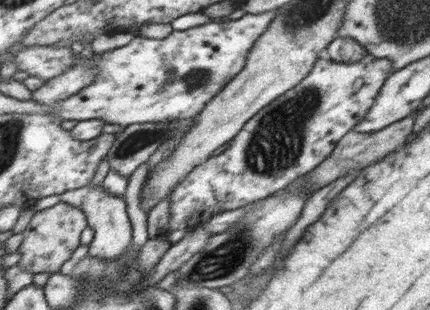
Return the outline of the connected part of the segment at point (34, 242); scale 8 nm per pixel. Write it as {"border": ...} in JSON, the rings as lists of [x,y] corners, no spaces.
{"border":[[[60,201],[45,210],[34,213],[26,229],[21,232],[23,237],[16,250],[20,253],[20,260],[16,265],[32,274],[56,273],[79,245],[80,232],[86,228],[87,221],[79,207]]]}

